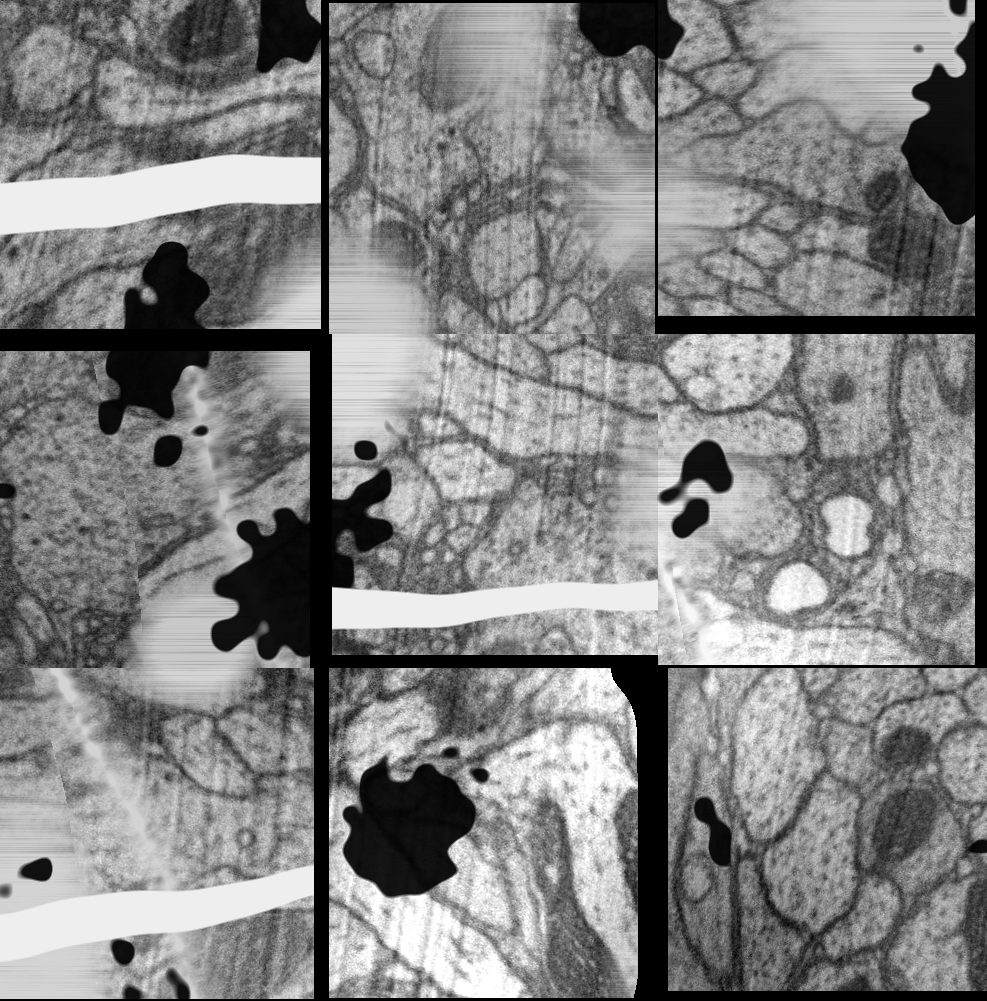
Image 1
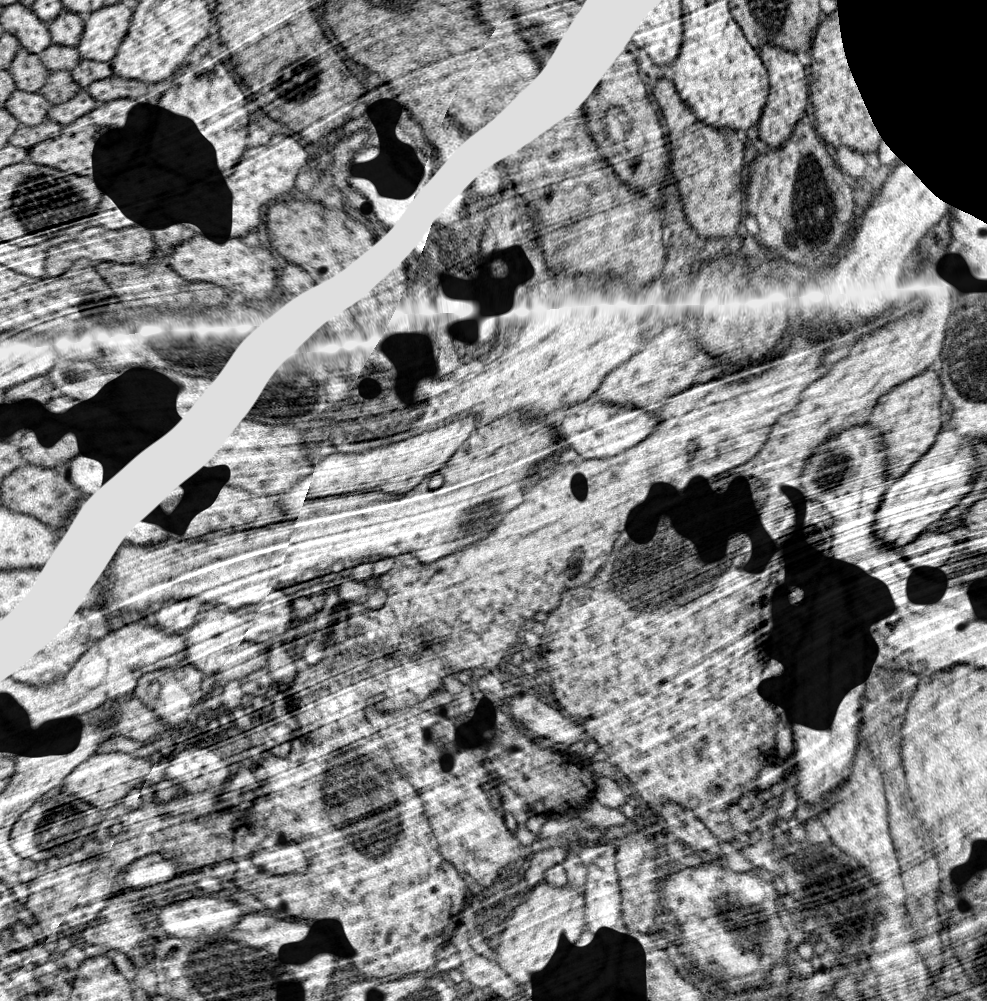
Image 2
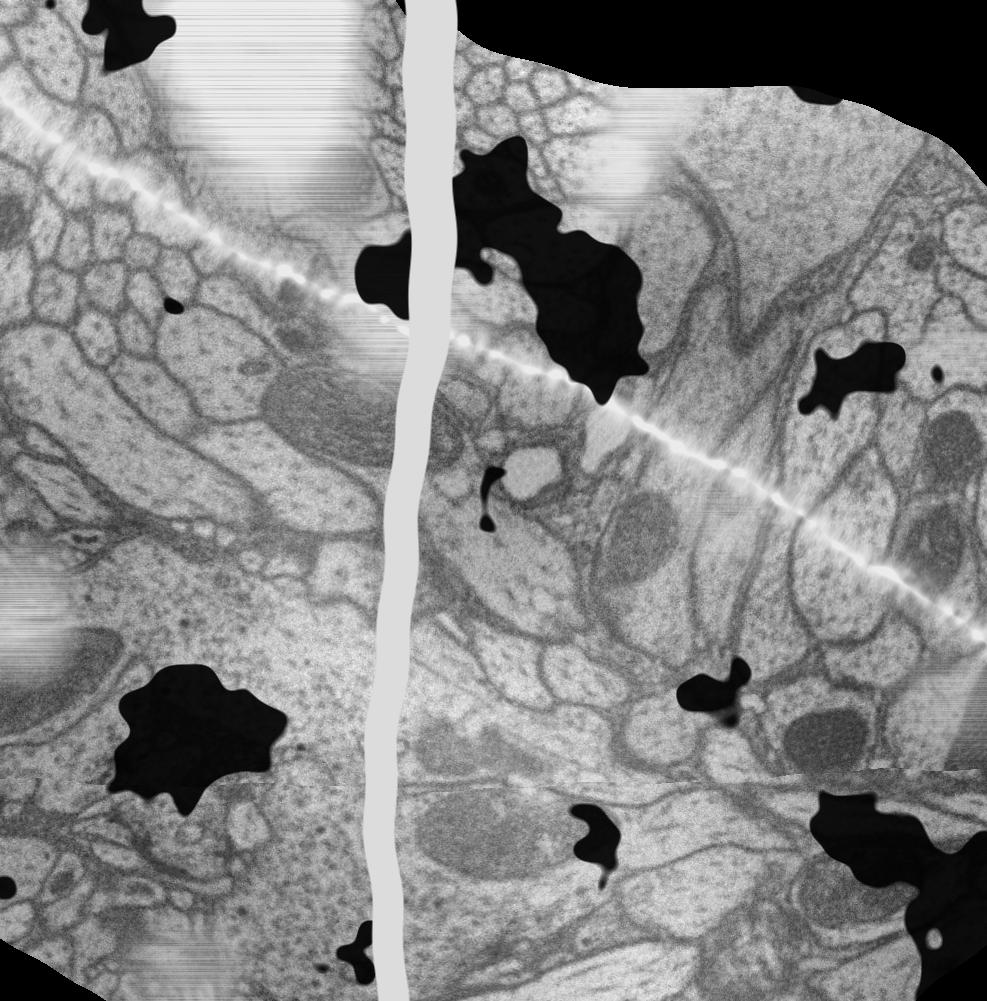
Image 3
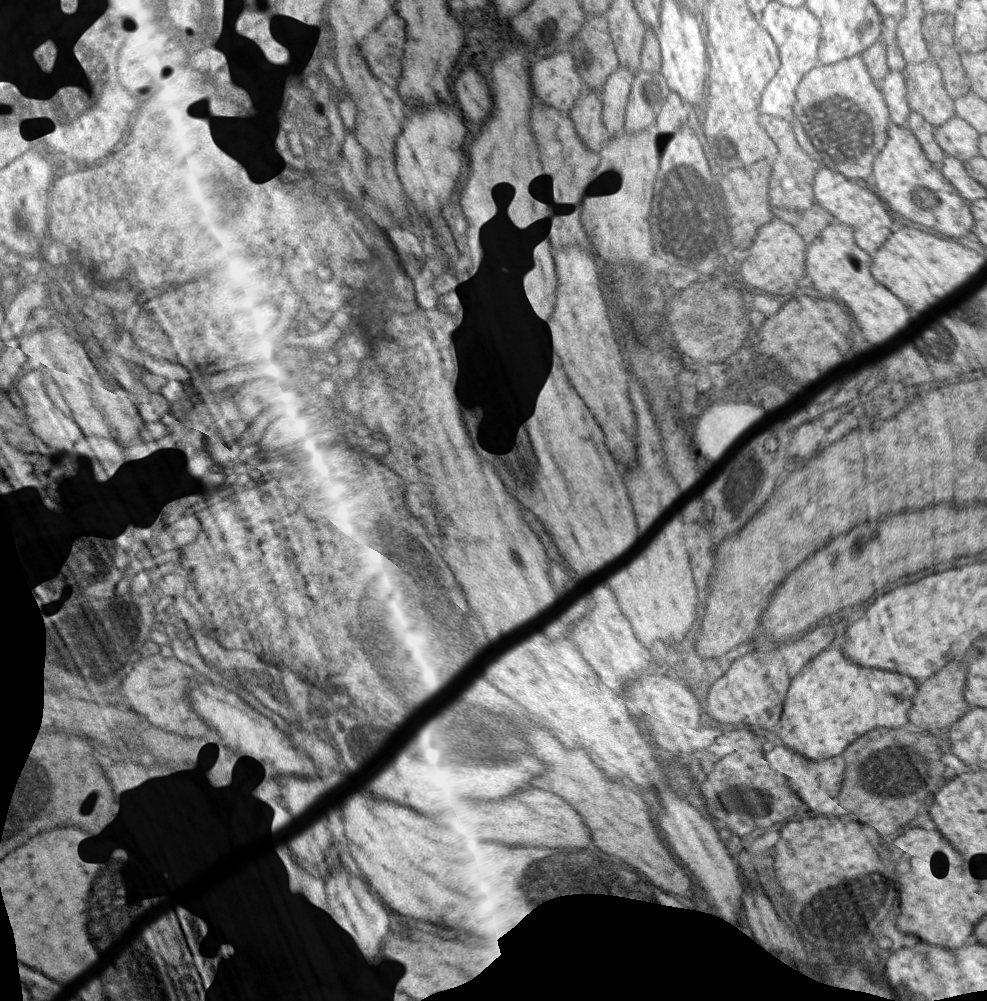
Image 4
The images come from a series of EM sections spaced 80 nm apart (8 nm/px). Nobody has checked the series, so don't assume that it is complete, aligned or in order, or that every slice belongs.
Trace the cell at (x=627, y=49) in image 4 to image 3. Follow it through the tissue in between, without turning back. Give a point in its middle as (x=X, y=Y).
(x=112, y=233)

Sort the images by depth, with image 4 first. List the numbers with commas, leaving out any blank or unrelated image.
4, 2, 1, 3

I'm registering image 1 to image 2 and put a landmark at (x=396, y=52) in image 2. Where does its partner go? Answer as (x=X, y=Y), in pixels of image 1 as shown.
(x=928, y=422)

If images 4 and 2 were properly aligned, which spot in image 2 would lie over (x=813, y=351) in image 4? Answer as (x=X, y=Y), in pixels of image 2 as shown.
(x=326, y=227)

